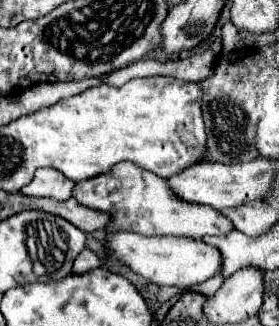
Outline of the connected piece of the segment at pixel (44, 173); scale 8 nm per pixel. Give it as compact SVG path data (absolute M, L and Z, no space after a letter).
M38 168L32 182L26 184L20 192L26 196L44 196L54 200L68 200L72 196L74 182L64 178L62 172L54 168Z

